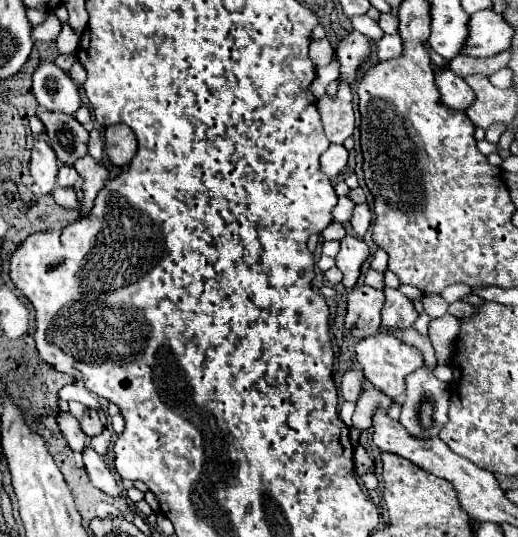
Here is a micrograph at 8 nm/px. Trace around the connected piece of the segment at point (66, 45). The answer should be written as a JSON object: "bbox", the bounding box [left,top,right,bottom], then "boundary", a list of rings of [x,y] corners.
{"bbox":[56,22,80,54],"boundary":[[[62,22],[62,32],[60,32],[58,38],[56,38],[58,50],[64,52],[64,54],[76,52],[78,42],[80,42],[80,34],[76,34],[76,30],[72,30],[72,26],[70,26],[68,22]]]}

